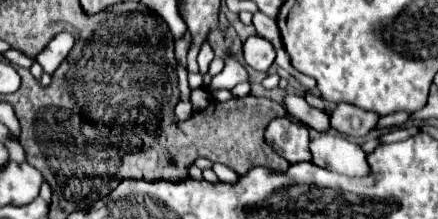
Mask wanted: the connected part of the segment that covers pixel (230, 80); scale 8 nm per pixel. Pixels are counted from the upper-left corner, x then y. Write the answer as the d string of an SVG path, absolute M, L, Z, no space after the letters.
M230 55L226 67L212 79L210 87L214 91L216 89L232 89L232 87L236 87L238 83L244 83L244 81L248 81L248 71L236 61L234 55Z

